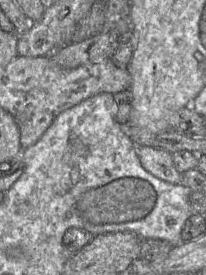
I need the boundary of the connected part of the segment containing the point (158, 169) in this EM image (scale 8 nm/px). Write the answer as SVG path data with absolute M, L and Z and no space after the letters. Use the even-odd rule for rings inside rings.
M137 146L137 154L142 166L154 176L173 183L182 183L182 173L173 163L172 153L154 146Z

